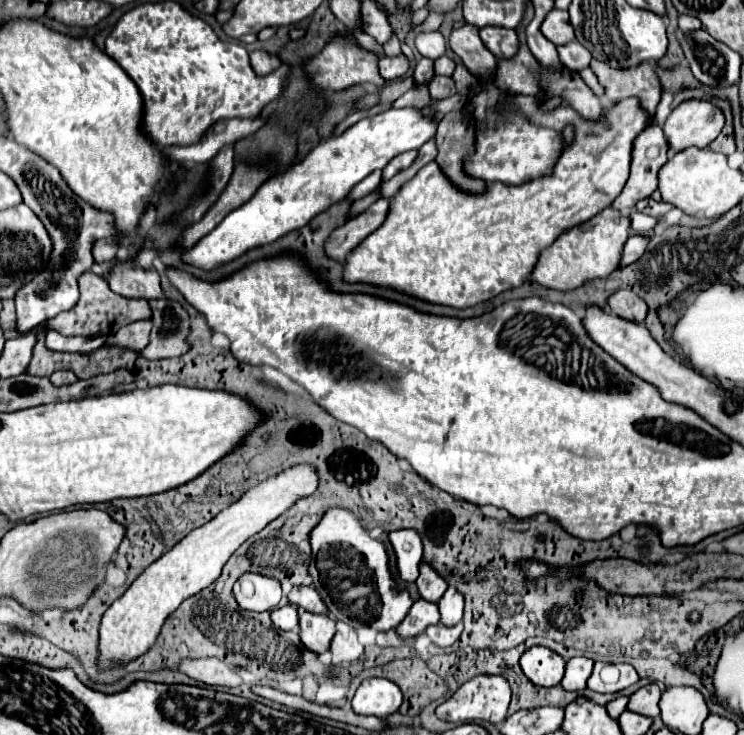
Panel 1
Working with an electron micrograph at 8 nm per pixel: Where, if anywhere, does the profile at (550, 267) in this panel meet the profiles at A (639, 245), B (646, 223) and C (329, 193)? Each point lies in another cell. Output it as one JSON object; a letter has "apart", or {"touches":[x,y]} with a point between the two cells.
{"A":{"touches":[622,249]},"B":{"touches":[630,223]},"C":"apart"}

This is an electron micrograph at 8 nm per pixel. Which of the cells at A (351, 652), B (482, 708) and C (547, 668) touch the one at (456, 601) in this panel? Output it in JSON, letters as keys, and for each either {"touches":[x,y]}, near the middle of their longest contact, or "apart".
{"A":"apart","B":"apart","C":"apart"}

